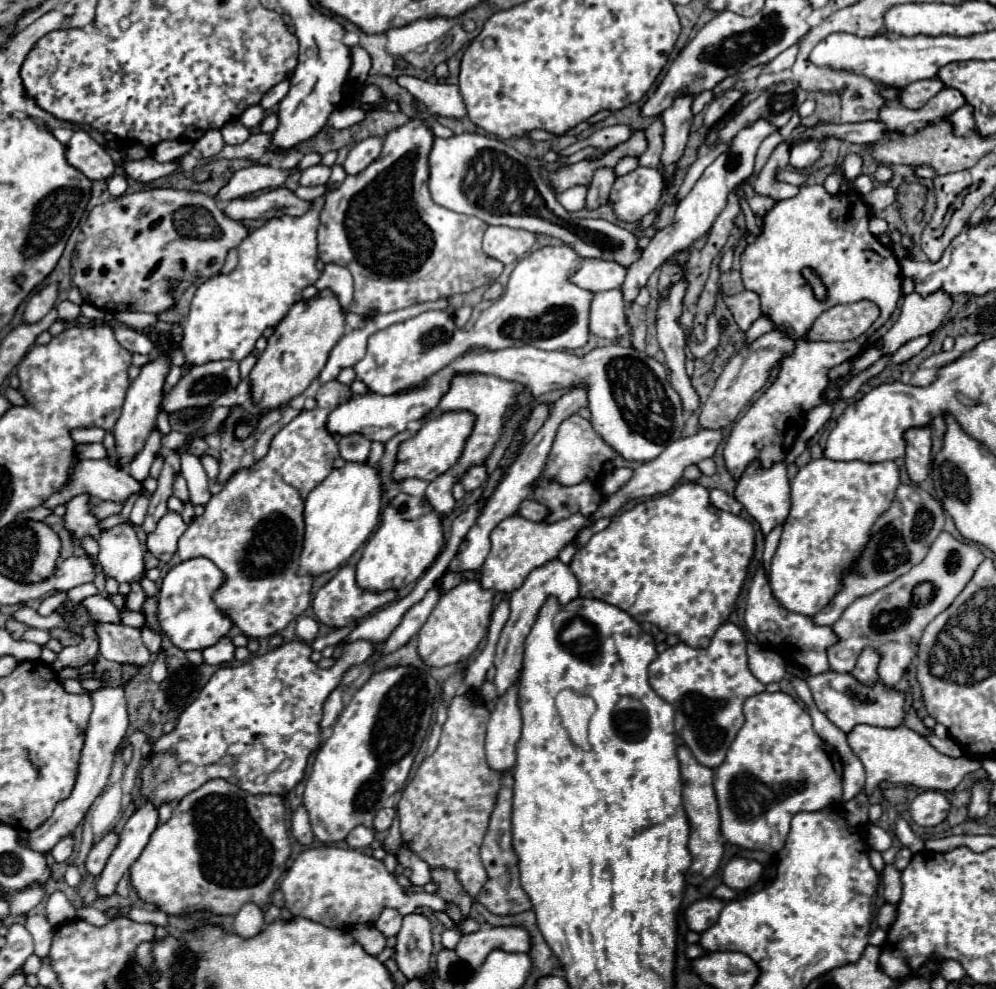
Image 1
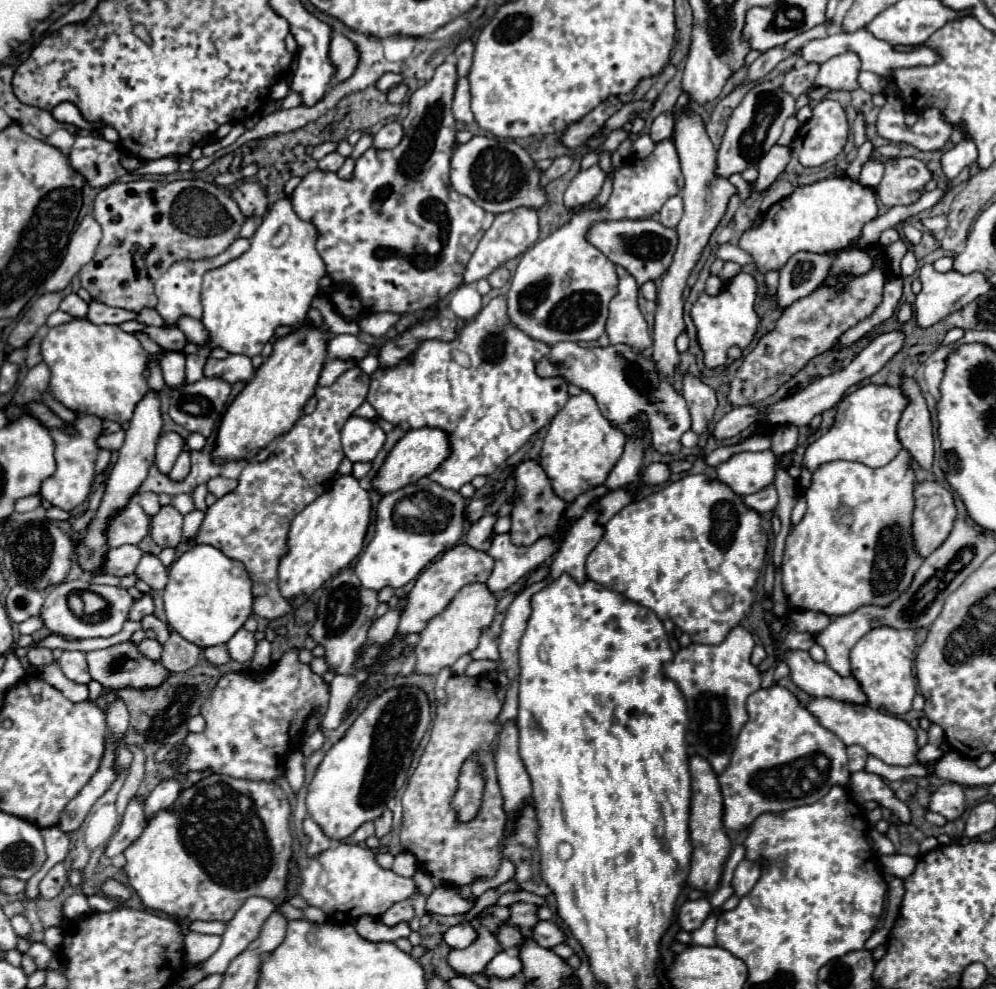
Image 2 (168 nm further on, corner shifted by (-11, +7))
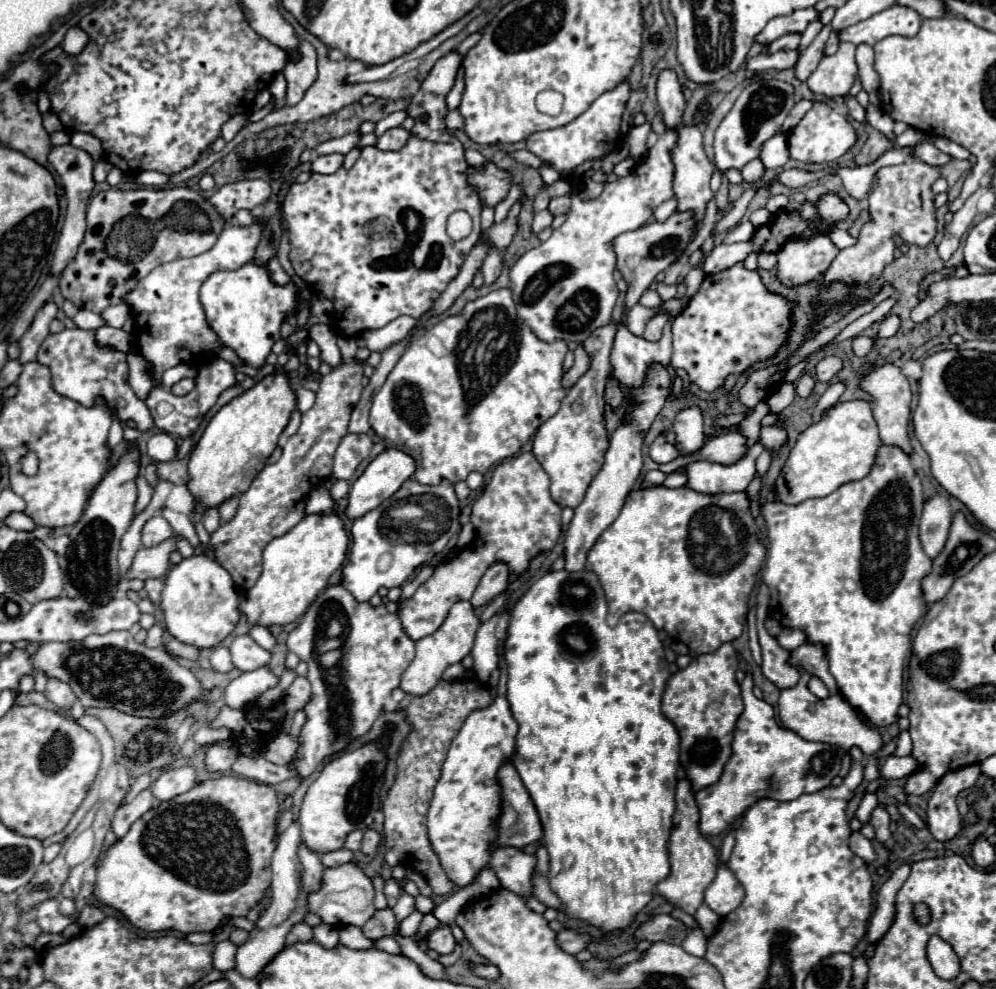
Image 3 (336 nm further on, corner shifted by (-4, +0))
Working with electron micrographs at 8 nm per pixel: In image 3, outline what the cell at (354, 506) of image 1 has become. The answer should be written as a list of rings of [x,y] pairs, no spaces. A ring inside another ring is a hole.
[[[337,515],[303,517],[289,533],[273,539],[263,551],[263,571],[257,583],[241,597],[239,611],[251,625],[287,625],[305,615],[311,601],[327,587],[329,577],[345,563],[349,537]]]

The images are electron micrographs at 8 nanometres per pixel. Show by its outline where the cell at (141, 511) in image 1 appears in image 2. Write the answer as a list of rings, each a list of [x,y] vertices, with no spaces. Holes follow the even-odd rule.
[[[144,492],[138,496],[138,504],[142,506],[142,510],[148,514],[148,516],[156,516],[158,510],[160,510],[160,502],[158,502],[158,494],[154,492]]]

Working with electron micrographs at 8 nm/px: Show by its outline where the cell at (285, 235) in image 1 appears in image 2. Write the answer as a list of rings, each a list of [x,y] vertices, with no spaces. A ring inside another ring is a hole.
[[[282,198],[270,206],[256,234],[250,238],[248,252],[244,252],[236,260],[230,260],[222,268],[210,270],[204,276],[202,324],[208,330],[208,342],[200,346],[196,354],[186,356],[186,382],[188,384],[202,380],[202,368],[214,348],[222,348],[228,354],[244,354],[252,358],[262,352],[264,344],[274,336],[274,330],[278,326],[298,326],[306,320],[310,302],[318,292],[318,284],[322,276],[326,274],[326,264],[316,250],[316,240],[318,240],[318,228],[312,222],[298,218],[298,214],[292,208],[292,202],[288,198]]]

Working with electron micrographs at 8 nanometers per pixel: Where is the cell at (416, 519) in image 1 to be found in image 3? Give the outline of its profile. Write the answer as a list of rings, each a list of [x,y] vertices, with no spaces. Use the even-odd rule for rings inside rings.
[[[413,479],[409,483],[405,483],[401,487],[401,491],[397,491],[391,499],[383,501],[377,509],[369,511],[367,515],[359,517],[353,527],[351,527],[351,547],[349,547],[349,559],[345,563],[345,567],[341,569],[341,585],[357,599],[357,601],[369,601],[381,587],[401,587],[405,581],[409,581],[413,577],[413,573],[425,565],[425,563],[431,563],[433,559],[437,559],[449,545],[451,537],[459,533],[459,499],[453,491],[453,485],[443,479],[439,485],[421,485],[421,483],[413,483]],[[415,497],[415,505],[419,505],[423,511],[425,511],[425,517],[423,519],[413,519],[413,521],[399,521],[399,519],[393,519],[391,517],[391,507],[397,507],[397,505],[403,505],[407,503],[407,499],[413,501]]]

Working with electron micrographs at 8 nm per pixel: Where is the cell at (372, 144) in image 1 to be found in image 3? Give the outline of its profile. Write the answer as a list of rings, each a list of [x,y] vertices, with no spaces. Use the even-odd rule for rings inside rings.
[[[395,127],[395,129],[385,131],[385,133],[379,137],[377,147],[379,147],[381,151],[399,151],[399,149],[407,143],[409,137],[411,137],[409,131],[405,131],[403,127]]]

